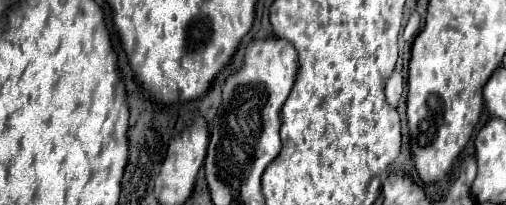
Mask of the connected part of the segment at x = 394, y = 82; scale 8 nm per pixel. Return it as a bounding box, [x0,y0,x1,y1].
[386,71,402,107]

